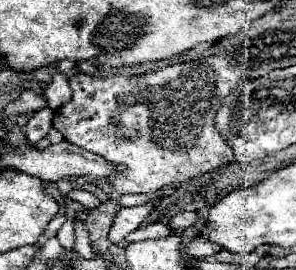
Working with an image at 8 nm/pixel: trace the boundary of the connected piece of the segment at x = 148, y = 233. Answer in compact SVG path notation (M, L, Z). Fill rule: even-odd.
M150 223L146 227L140 227L140 229L132 231L126 237L126 241L132 243L132 241L142 241L142 239L164 239L164 237L168 237L172 233L174 233L174 229L168 227L168 225L164 225L164 223Z

